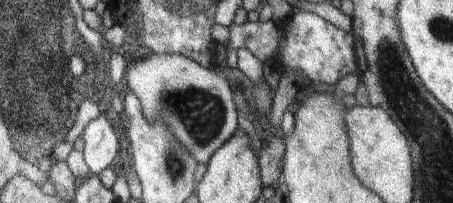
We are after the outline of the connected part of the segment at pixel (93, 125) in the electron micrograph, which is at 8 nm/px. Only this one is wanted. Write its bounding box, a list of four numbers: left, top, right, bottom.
[83,115,122,176]

